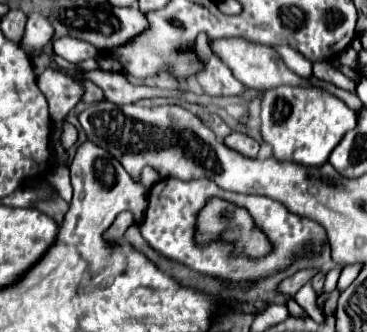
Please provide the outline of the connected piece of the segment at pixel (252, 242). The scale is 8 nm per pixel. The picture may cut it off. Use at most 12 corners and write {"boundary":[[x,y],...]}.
{"boundary":[[210,199],[198,215],[198,241],[218,237],[236,253],[272,249],[244,209]]}

